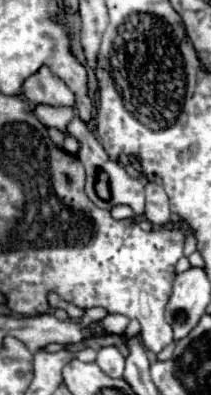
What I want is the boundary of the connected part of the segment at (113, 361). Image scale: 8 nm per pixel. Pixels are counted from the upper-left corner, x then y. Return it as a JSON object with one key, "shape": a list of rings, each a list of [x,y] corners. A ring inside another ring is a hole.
{"shape":[[[103,347],[97,353],[97,365],[113,377],[121,377],[123,375],[123,367],[125,367],[125,357],[121,355],[121,351],[117,347]]]}

